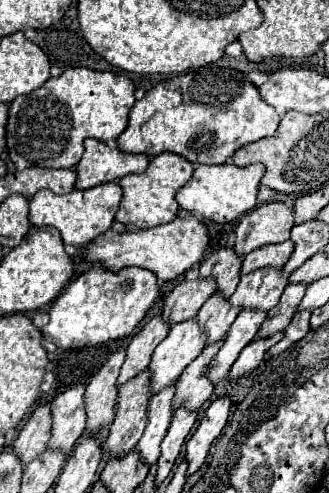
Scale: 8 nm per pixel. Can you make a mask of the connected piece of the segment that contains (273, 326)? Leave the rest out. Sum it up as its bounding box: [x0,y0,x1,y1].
[255,283,307,341]

